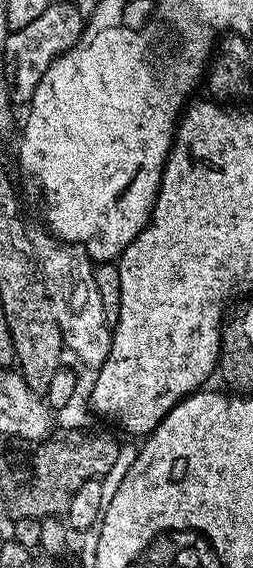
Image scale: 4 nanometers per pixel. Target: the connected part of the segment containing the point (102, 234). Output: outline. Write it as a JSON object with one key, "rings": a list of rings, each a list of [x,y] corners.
{"rings":[[[165,164],[138,165],[136,172],[131,172],[128,175],[128,185],[125,188],[120,188],[120,193],[113,198],[108,218],[103,218],[97,222],[96,229],[88,231],[88,236],[70,236],[66,242],[84,246],[90,259],[96,264],[109,263],[117,259],[133,241],[133,238],[151,221],[157,194],[160,191],[164,166]]]}

